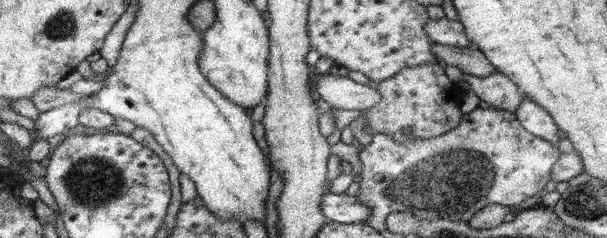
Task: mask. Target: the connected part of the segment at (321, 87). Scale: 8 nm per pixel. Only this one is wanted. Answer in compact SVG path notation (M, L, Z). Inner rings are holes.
M330 72L320 75L319 78L316 78L315 84L312 83L312 85L314 85L316 94L320 96L323 107L332 107L340 110L364 110L374 106L381 99L379 91L369 85L362 85L348 76L334 75Z

